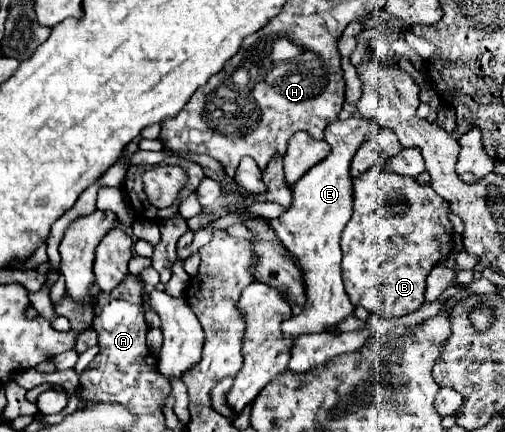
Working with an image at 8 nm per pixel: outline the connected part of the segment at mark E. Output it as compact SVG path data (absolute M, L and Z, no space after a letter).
M337 120L325 132L325 142L331 146L331 152L325 160L315 164L295 186L293 202L289 210L271 220L271 228L281 238L281 242L291 252L303 272L305 284L305 306L299 316L281 324L283 336L301 336L329 332L339 334L337 324L353 314L355 306L349 302L341 280L341 248L339 236L345 224L351 218L351 198L353 198L353 180L349 176L349 164L355 156L359 144L365 142L367 134L375 132L375 124L369 120Z

